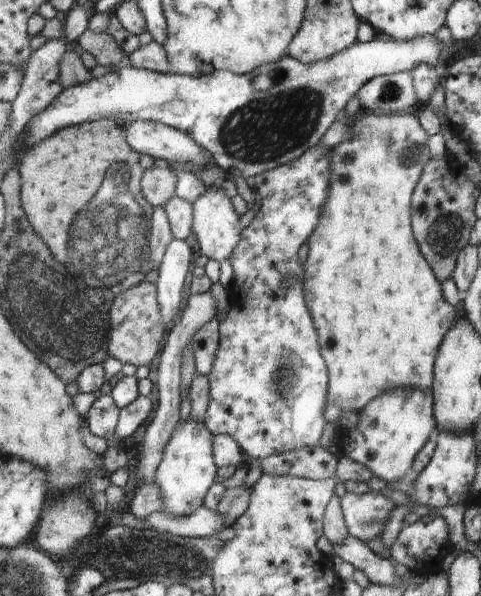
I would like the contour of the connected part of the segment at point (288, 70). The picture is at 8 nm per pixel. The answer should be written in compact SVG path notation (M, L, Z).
M429 35L409 41L395 39L387 41L387 39L375 38L367 43L359 41L328 60L315 63L304 63L287 55L281 57L273 66L265 63L245 75L237 75L227 70L199 76L177 75L172 72L164 74L139 69L127 63L105 76L92 78L83 85L63 89L59 97L45 111L41 111L26 123L16 139L19 145L17 157L22 158L54 133L71 126L109 118L121 121L122 124L151 120L191 135L193 141L203 146L224 172L242 175L248 179L279 168L280 165L288 164L293 159L299 159L307 149L317 145L325 135L325 131L335 121L335 117L343 111L347 101L351 101L374 77L392 73L411 73L420 65L436 67L439 60L442 60L444 52L445 47L434 35Z

